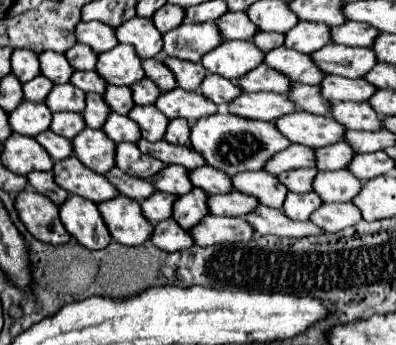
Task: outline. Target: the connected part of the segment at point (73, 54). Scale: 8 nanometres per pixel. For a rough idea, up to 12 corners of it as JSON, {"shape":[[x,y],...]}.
{"shape":[[76,44],[66,58],[76,70],[94,70],[98,54]]}

